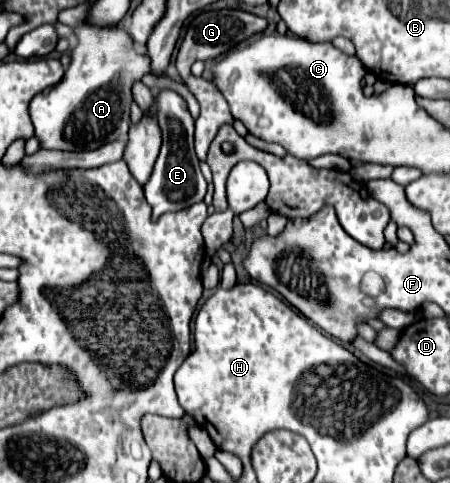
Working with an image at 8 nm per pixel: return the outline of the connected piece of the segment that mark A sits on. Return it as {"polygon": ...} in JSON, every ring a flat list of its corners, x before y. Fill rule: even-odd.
{"polygon":[[83,26,77,34,77,46,71,54,71,64,65,70,65,76,59,84,49,90,39,92,29,104,29,116,35,128,35,138,39,140,43,150,65,150,65,152,81,152,95,150,101,144,123,138,129,128,129,106,133,102,131,84,141,80,143,74,149,74,149,56,139,54,133,40,125,30,89,30]]}

